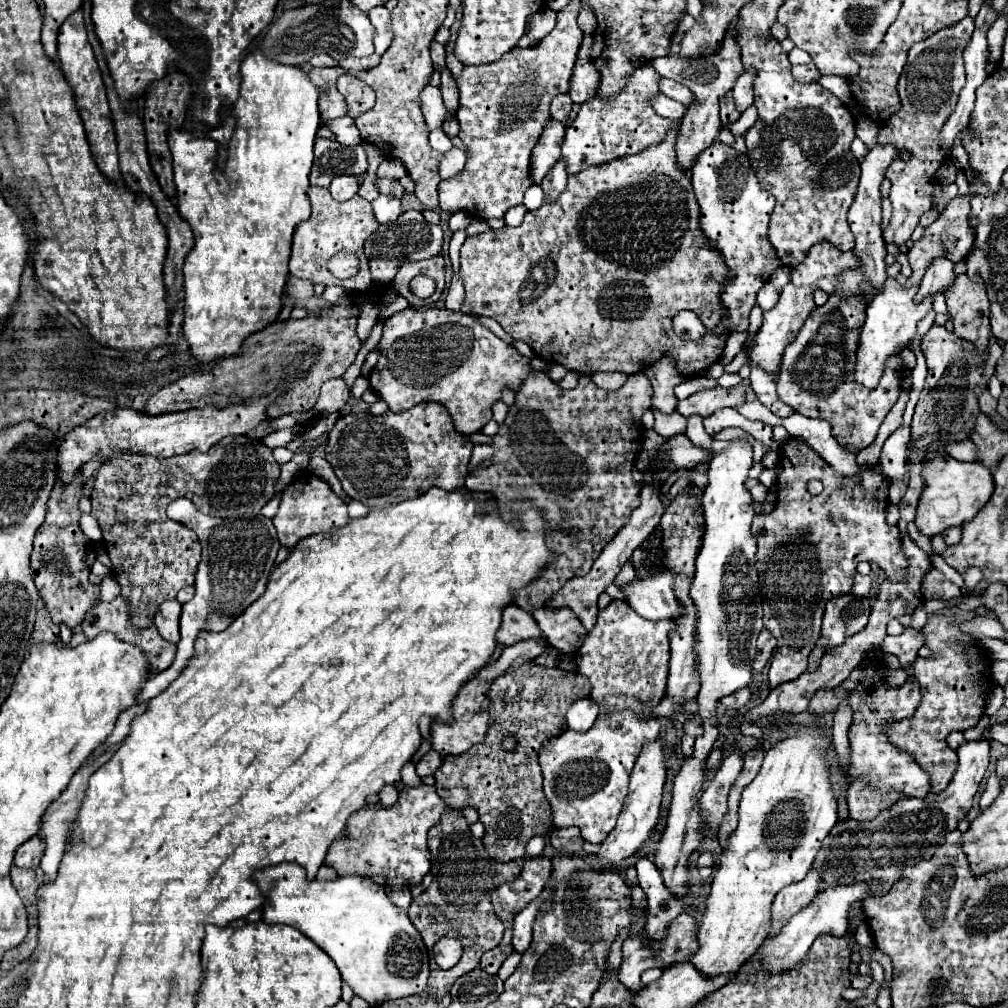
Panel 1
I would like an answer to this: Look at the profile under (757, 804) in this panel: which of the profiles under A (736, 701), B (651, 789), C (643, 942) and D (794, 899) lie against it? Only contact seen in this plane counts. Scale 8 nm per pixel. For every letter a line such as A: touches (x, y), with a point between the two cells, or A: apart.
A: apart
B: apart
C: touches (698, 941)
D: touches (783, 887)

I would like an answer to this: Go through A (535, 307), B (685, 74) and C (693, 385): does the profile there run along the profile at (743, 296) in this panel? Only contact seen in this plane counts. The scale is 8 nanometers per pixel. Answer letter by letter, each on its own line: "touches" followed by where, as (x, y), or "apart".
A: touches (717, 250)
B: touches (701, 151)
C: apart

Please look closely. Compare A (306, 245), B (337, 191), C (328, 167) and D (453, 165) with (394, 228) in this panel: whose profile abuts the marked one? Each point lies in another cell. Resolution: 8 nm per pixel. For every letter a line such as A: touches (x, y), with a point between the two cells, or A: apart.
A: touches (365, 253)
B: apart
C: apart
D: apart

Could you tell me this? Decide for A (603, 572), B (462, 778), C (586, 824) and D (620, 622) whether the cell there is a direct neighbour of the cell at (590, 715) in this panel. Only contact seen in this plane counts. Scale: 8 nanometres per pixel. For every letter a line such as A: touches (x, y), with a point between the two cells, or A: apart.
A: apart
B: touches (569, 708)
C: touches (586, 730)
D: touches (595, 704)

